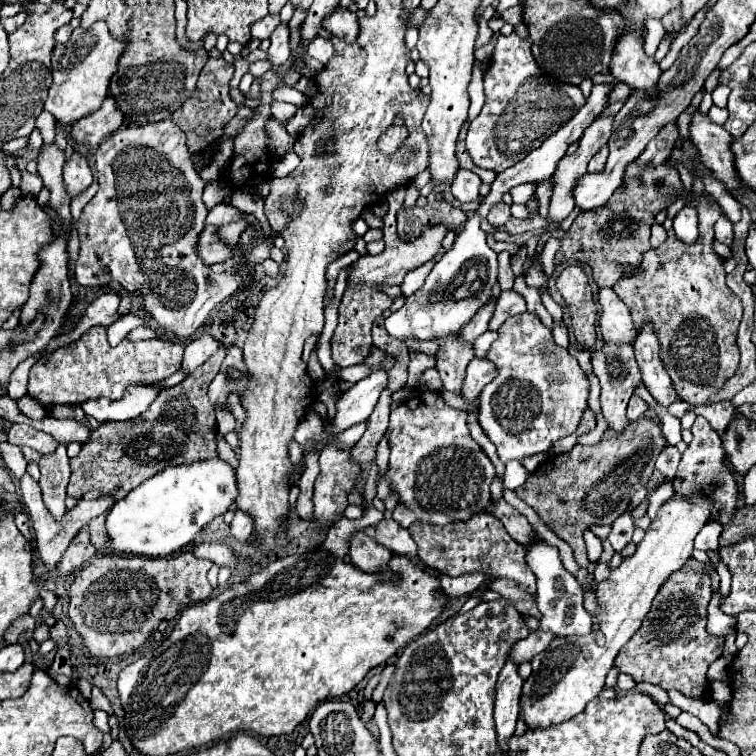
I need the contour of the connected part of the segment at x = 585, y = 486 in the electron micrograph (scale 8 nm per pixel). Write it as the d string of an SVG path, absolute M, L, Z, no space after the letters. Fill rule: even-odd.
M637 419L627 425L623 433L603 433L599 445L575 445L563 455L549 457L543 461L527 483L515 489L517 497L531 505L539 517L571 545L579 567L587 567L589 559L585 553L583 531L593 525L613 523L627 507L633 493L645 485L653 473L657 455L665 449L667 441L661 433L659 423L649 419Z

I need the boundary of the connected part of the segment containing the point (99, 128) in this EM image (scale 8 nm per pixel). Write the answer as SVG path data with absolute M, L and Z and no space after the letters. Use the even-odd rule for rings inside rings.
M107 97L103 105L97 109L97 113L87 115L87 119L83 117L75 121L75 125L71 127L71 139L79 145L97 147L107 135L119 129L121 121L123 121L121 109L115 105L115 101L111 101L111 97Z

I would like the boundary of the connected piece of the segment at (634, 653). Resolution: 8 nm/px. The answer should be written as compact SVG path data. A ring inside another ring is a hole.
M691 557L679 571L675 571L663 583L641 627L619 651L615 667L621 673L631 675L637 683L649 681L661 685L665 691L677 689L679 693L691 699L709 699L707 669L723 655L725 643L723 637L711 637L705 631L709 601L711 579L707 567Z

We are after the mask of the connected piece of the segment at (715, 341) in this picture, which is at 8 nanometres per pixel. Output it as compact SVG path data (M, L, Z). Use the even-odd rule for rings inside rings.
M703 205L699 211L699 241L695 245L683 245L677 237L667 237L667 241L651 249L643 255L643 261L639 265L639 271L631 277L625 277L623 281L617 281L613 285L613 291L623 299L623 303L631 309L633 323L637 329L641 329L643 321L653 321L655 331L659 335L661 343L661 361L669 371L669 377L673 381L673 389L677 391L677 397L681 401L687 401L689 405L703 405L709 401L711 395L719 393L729 377L739 367L739 347L737 347L737 329L743 315L739 297L727 287L725 283L725 269L723 259L713 251L713 223L719 219L719 209L715 205Z

